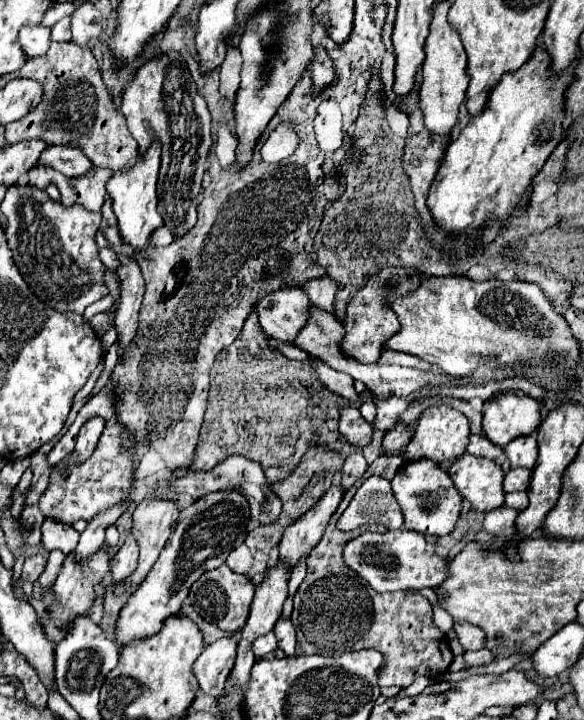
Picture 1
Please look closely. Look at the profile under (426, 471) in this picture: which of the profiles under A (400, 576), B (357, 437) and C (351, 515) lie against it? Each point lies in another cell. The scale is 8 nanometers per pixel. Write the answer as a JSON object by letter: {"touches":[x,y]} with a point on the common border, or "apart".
{"A":{"touches":[417,531]},"B":"apart","C":{"touches":[398,504]}}

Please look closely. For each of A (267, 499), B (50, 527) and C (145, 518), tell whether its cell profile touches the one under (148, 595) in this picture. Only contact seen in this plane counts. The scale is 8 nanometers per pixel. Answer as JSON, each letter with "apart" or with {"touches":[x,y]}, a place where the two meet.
{"A":{"touches":[231,490]},"B":"apart","C":{"touches":[161,549]}}

